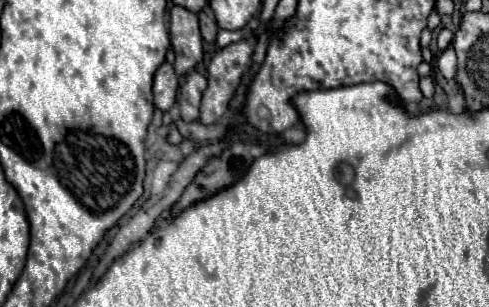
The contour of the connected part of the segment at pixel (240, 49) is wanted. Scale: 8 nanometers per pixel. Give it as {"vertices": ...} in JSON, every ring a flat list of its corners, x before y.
{"vertices":[[251,35,251,37,245,37,237,43,231,43,227,47,223,47,221,51,217,51,207,67,209,71,209,85,203,93,203,99,201,99,201,117,199,121,205,123,205,125,211,125,211,123,219,123,223,119,223,115,227,113,229,109,229,101,233,99,239,83,241,83,241,77,249,71,249,67,253,65,251,61,251,55,253,55,253,49,255,49,255,43,257,43,257,35]]}

